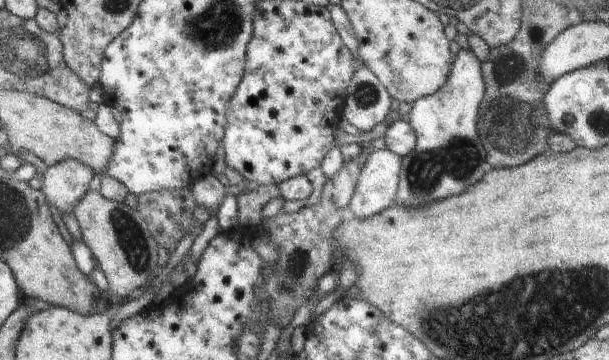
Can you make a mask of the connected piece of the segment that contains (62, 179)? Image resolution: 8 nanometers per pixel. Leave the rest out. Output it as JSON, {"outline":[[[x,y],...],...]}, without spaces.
{"outline":[[[73,160],[48,167],[42,177],[40,192],[48,204],[55,207],[61,215],[73,214],[78,201],[90,190],[89,184],[94,177],[91,168]]]}

